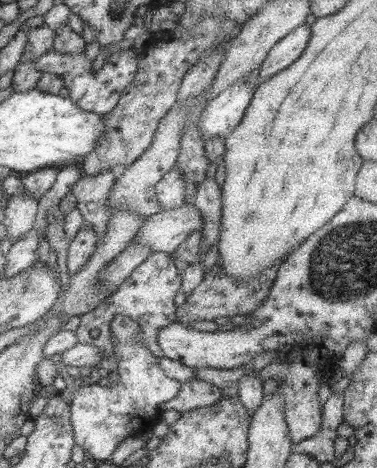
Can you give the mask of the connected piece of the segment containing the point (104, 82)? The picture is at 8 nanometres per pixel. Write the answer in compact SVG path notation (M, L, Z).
M51 46L47 52L40 55L36 68L41 73L54 73L61 80L64 80L64 88L69 92L68 99L76 103L77 107L81 107L83 111L105 115L117 106L121 92L135 78L140 54L136 56L130 49L115 50L104 61L103 66L96 73L93 73L93 62L89 60L85 52L62 54L60 51L55 51L55 48Z

